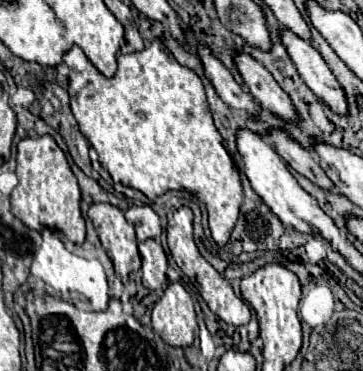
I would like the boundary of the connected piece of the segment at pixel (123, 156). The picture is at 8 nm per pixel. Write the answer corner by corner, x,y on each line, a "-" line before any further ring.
153,40
151,46
147,46
141,52
121,54
117,62
119,68
115,76
105,78
91,64
91,60
83,54
79,46
73,46
65,54
65,64
69,66
71,110
79,124
79,130
97,150
99,162
111,174
111,178
115,182
121,182
125,186
143,192
147,198
149,198
149,162
171,160
169,166
155,166
155,168
169,168
171,170
167,176
167,180
171,182
169,186
173,190
187,190
195,194
207,206
211,236
217,242
217,246
225,246
239,218
239,208
243,204
243,188
241,188
239,170
233,164
229,152
225,150
223,138
213,124
201,78
193,70
181,66
175,58
171,58
171,54
167,52
161,40

